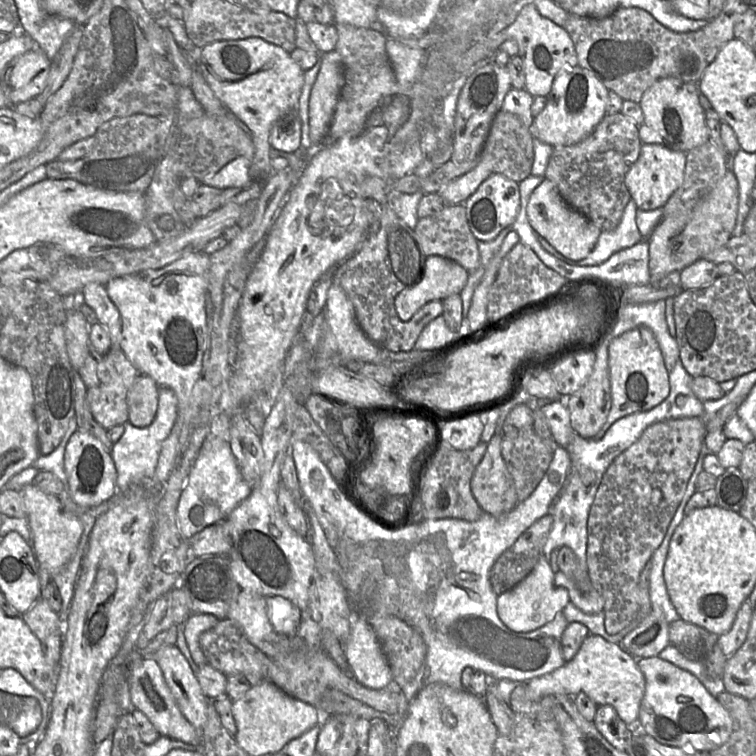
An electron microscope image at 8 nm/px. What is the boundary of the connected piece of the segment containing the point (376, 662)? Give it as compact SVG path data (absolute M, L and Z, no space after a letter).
M354 617L344 653L353 678L370 689L382 689L392 681L392 673L379 639L367 621Z

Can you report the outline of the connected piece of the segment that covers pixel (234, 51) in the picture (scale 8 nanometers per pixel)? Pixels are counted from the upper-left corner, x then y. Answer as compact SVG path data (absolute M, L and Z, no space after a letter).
M257 37L206 45L200 50L200 69L214 95L249 128L255 147L250 179L265 182L274 173L270 164L273 125L282 115L298 107L305 71L281 47Z

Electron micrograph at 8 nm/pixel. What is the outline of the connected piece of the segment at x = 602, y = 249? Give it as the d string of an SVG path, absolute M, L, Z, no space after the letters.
M634 200L627 203L618 226L611 231L601 231L593 250L581 260L571 260L558 252L542 236L537 234L539 243L556 258L575 266L593 266L606 261L614 253L632 247L640 242L643 237L636 224L638 208Z

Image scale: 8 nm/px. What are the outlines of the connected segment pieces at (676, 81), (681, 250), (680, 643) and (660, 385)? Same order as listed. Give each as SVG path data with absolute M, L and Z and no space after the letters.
M665 77L654 82L644 92L639 102L644 115L644 120L639 125L641 142L661 144L669 149L686 153L707 142L709 131L699 94L698 82L687 82L676 77Z
M728 169L726 174L693 205L678 214L662 218L647 238L650 284L658 283L673 271L682 271L706 254L722 247L732 237L738 213L738 182Z
M678 619L669 623L668 636L670 645L677 648L687 659L704 661L717 643L719 635L696 624Z
M639 326L618 337L608 345L608 365L612 404L606 422L592 439L600 439L618 419L636 412L652 409L669 394L669 371L666 369L659 344L652 331Z

